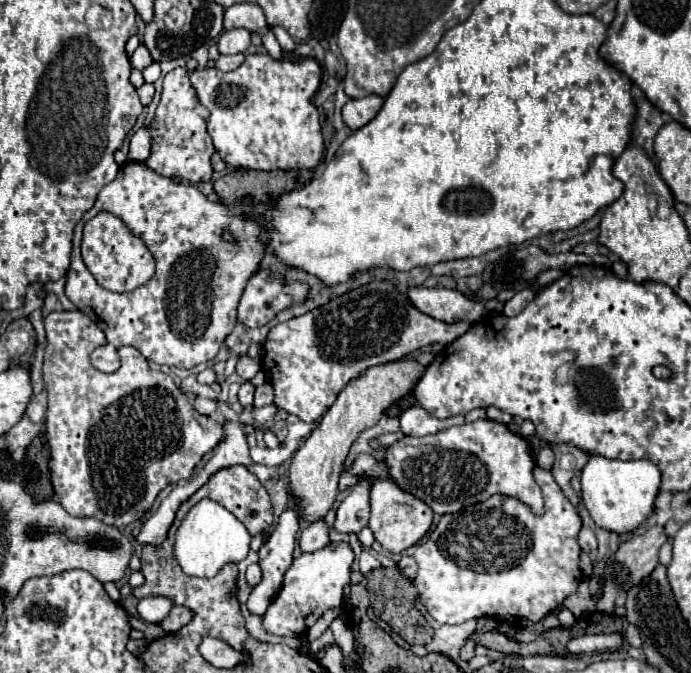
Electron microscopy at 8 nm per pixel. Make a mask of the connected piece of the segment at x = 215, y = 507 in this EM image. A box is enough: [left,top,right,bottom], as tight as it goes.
[173,499,249,577]

